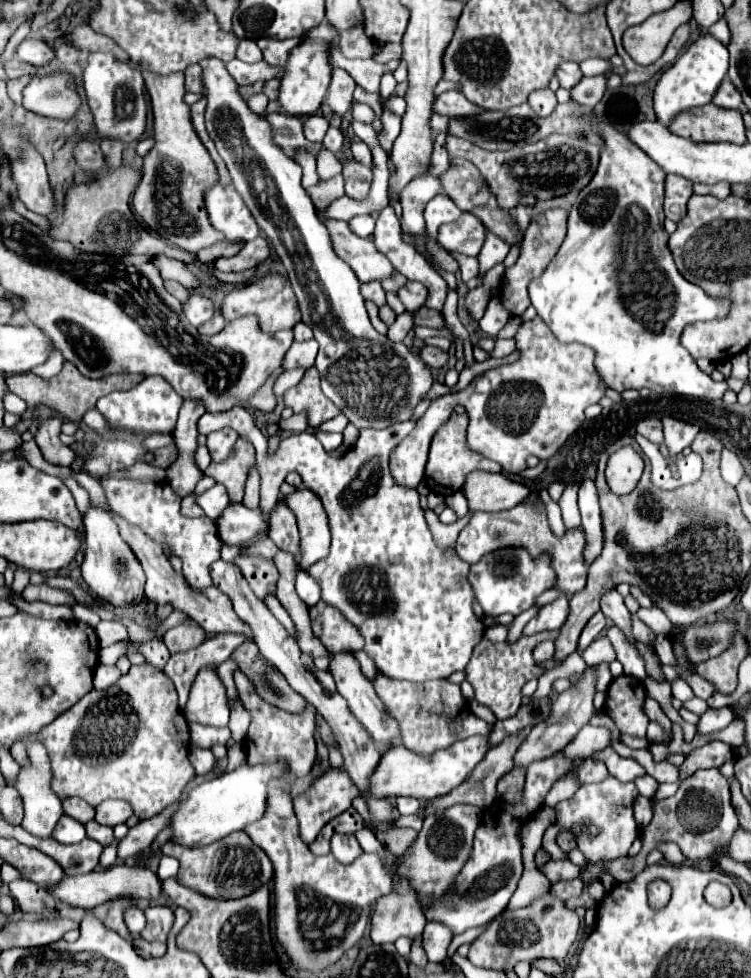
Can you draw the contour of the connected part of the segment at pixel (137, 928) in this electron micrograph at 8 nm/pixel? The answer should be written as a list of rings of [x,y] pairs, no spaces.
[[[129,907],[129,911],[125,911],[125,925],[131,933],[141,933],[141,929],[145,927],[143,911],[139,907]]]

